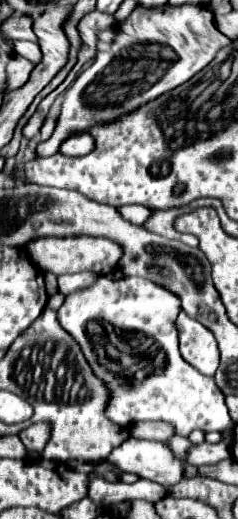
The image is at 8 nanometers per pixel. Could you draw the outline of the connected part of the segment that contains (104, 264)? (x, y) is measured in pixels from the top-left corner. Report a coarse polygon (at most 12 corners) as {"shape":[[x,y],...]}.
{"shape":[[103,237],[27,243],[37,267],[61,273],[117,269],[121,249]]}

